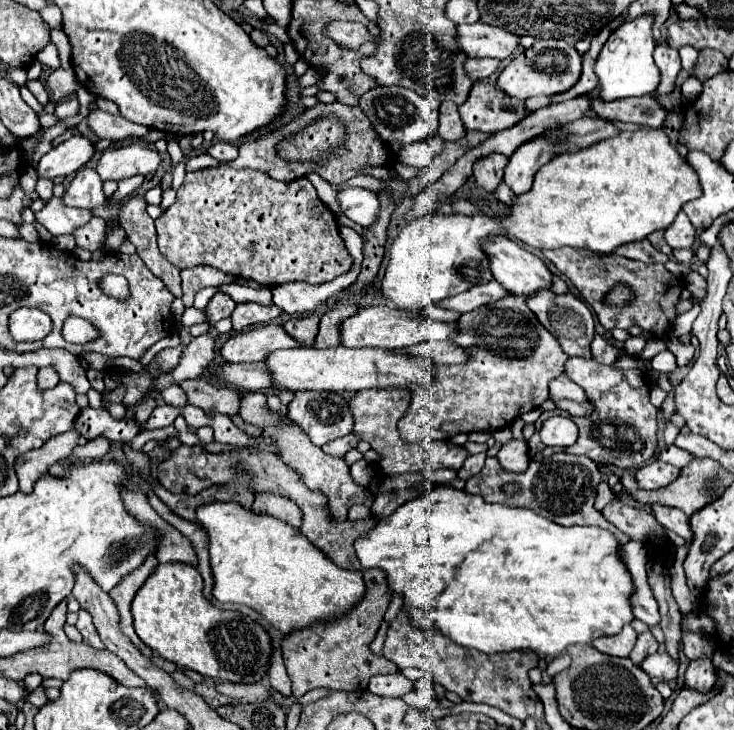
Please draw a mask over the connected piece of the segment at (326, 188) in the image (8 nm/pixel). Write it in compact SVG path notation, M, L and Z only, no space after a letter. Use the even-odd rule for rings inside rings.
M308 173L306 177L314 183L314 187L316 187L316 191L318 191L318 197L330 207L330 211L336 213L336 215L340 215L342 209L340 209L340 205L338 205L338 189L332 187L332 185L330 185L326 179L322 179L318 173Z

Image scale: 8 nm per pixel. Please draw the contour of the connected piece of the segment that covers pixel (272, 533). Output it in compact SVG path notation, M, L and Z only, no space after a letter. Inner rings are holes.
M214 501L196 509L196 521L208 535L214 597L220 603L242 603L256 609L282 633L342 615L362 599L362 573L340 569L298 529L278 517L252 513L234 501Z

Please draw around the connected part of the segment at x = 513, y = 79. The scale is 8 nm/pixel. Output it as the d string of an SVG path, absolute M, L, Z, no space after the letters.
M560 39L560 67L558 65L548 65L546 69L536 69L536 63L530 61L526 55L518 55L514 57L498 75L496 85L510 97L518 97L518 99L528 99L534 95L554 95L554 93L562 93L566 89L570 89L578 77L580 77L580 53L566 43L564 39Z

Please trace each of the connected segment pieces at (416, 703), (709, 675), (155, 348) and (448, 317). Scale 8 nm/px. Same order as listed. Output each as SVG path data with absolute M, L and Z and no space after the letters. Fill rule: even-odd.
M422 677L422 679L414 681L414 689L410 693L406 693L402 699L414 709L426 709L434 699L432 679L430 677Z
M702 657L696 661L690 661L686 675L684 675L684 687L698 689L698 693L708 693L714 685L714 665L710 657Z
M175 332L173 334L170 334L166 336L164 339L158 341L152 347L150 347L139 360L139 362L141 364L148 364L150 363L150 361L152 361L155 355L162 349L166 349L168 347L176 347L176 345L179 345L180 343L181 341L178 333Z
M430 307L426 311L422 311L422 317L428 317L428 319L434 319L434 321L458 321L460 313L454 313L454 311L446 311L446 309L440 309L440 307Z

